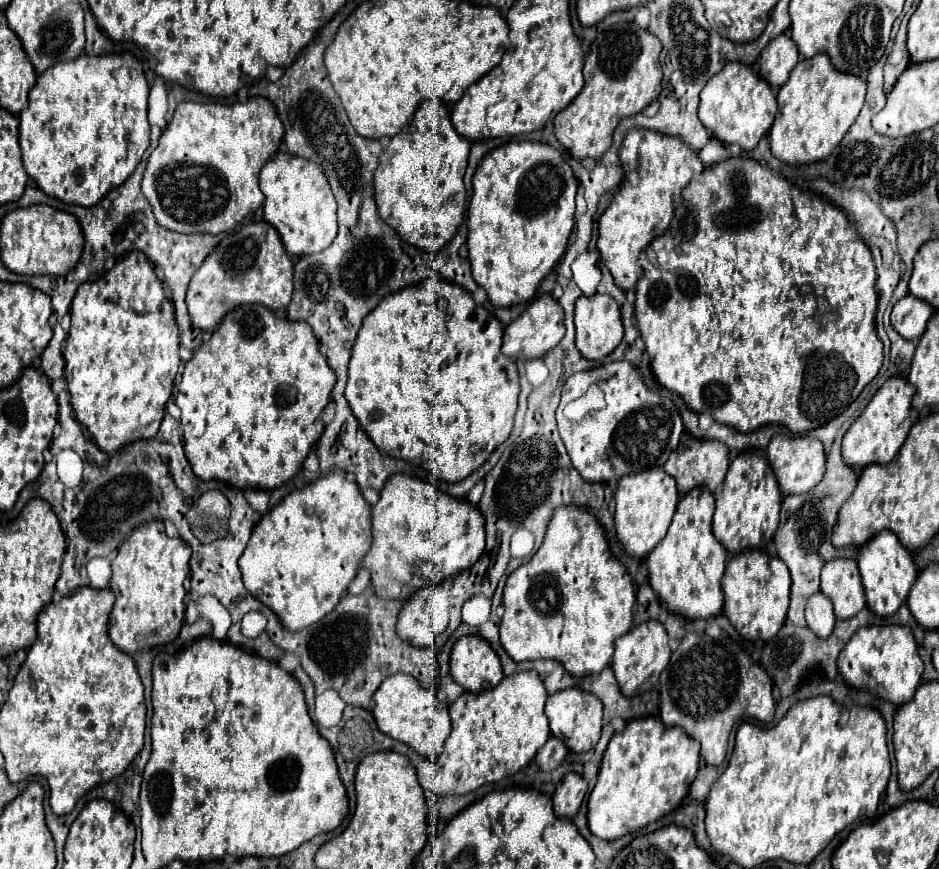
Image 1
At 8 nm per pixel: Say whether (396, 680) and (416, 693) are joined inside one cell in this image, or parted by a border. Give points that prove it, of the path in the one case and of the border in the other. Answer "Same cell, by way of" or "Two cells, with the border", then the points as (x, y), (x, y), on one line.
Same cell, by way of (408, 686)

